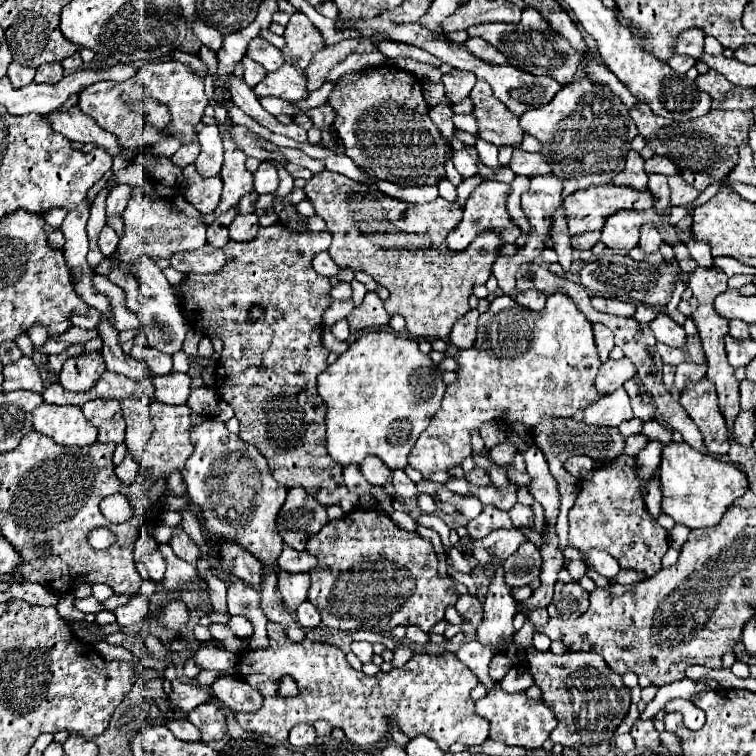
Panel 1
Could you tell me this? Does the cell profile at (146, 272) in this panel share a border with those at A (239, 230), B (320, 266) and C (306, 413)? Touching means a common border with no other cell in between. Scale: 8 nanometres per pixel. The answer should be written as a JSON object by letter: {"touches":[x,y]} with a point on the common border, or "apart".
{"A":"apart","B":"apart","C":{"touches":[180,306]}}

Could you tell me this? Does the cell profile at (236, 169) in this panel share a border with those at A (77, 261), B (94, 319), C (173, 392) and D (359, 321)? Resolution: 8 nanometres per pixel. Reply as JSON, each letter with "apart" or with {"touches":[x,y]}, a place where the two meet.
{"A":"apart","B":"apart","C":"apart","D":"apart"}

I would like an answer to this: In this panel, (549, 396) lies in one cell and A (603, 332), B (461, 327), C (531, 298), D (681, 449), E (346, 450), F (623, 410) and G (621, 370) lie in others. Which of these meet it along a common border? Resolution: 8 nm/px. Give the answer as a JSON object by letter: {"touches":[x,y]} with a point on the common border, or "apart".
{"A":{"touches":[595,344]},"B":{"touches":[475,334]},"C":{"touches":[531,309]},"D":"apart","E":{"touches":[427,425]},"F":{"touches":[591,401]},"G":{"touches":[595,379]}}

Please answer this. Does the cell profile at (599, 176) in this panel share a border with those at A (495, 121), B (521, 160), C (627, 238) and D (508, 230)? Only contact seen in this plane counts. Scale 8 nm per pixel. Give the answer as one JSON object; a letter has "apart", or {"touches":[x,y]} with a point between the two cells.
{"A":{"touches":[520,126]},"B":{"touches":[546,161]},"C":"apart","D":"apart"}

